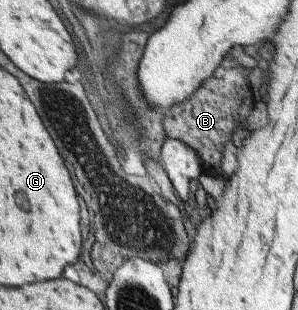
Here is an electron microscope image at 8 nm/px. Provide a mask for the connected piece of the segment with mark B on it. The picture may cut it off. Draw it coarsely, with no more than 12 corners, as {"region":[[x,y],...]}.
{"region":[[224,60],[200,92],[163,111],[166,137],[203,172],[251,113],[249,72]]}

